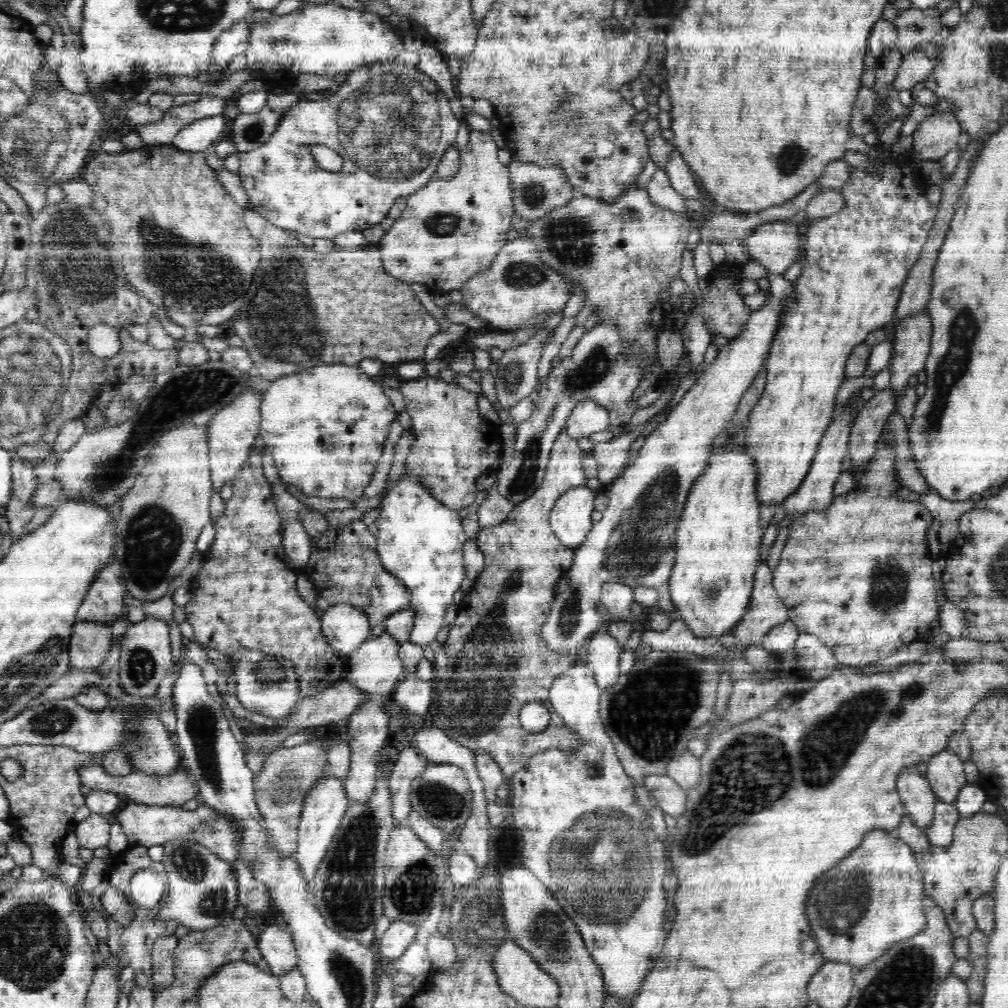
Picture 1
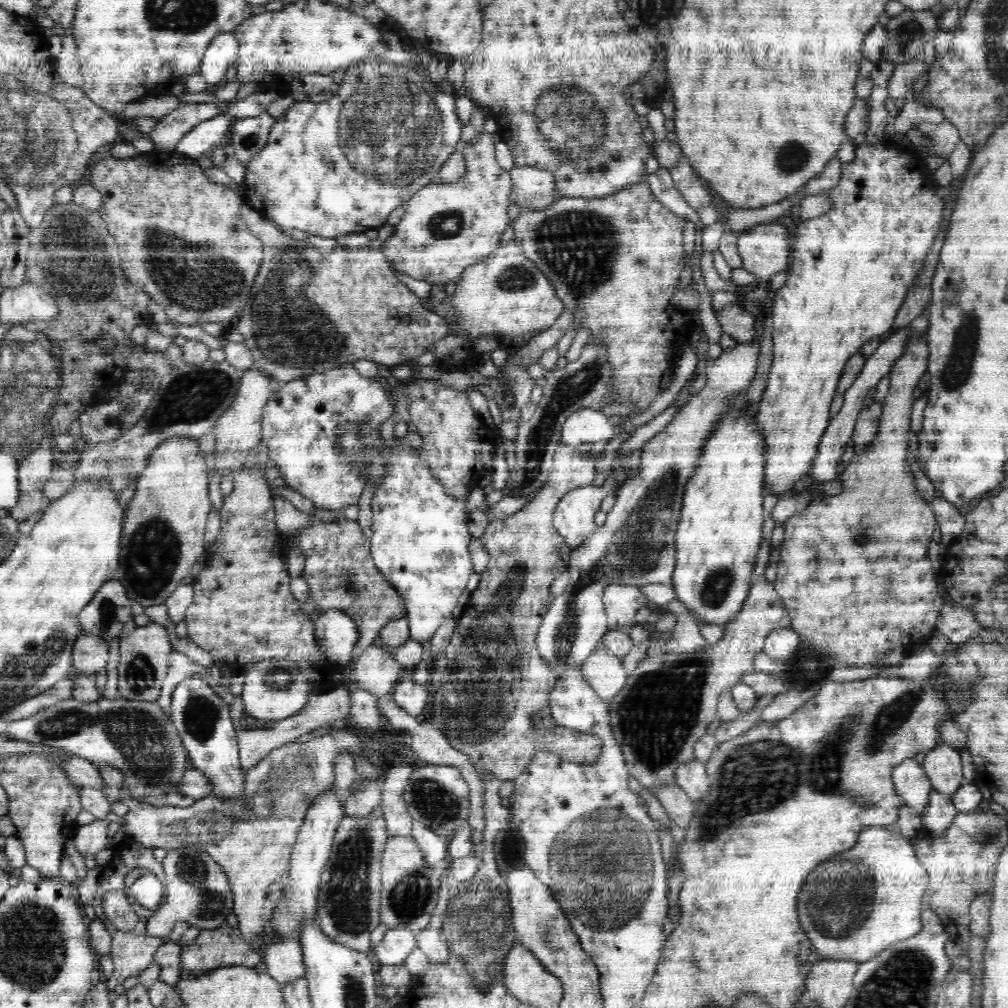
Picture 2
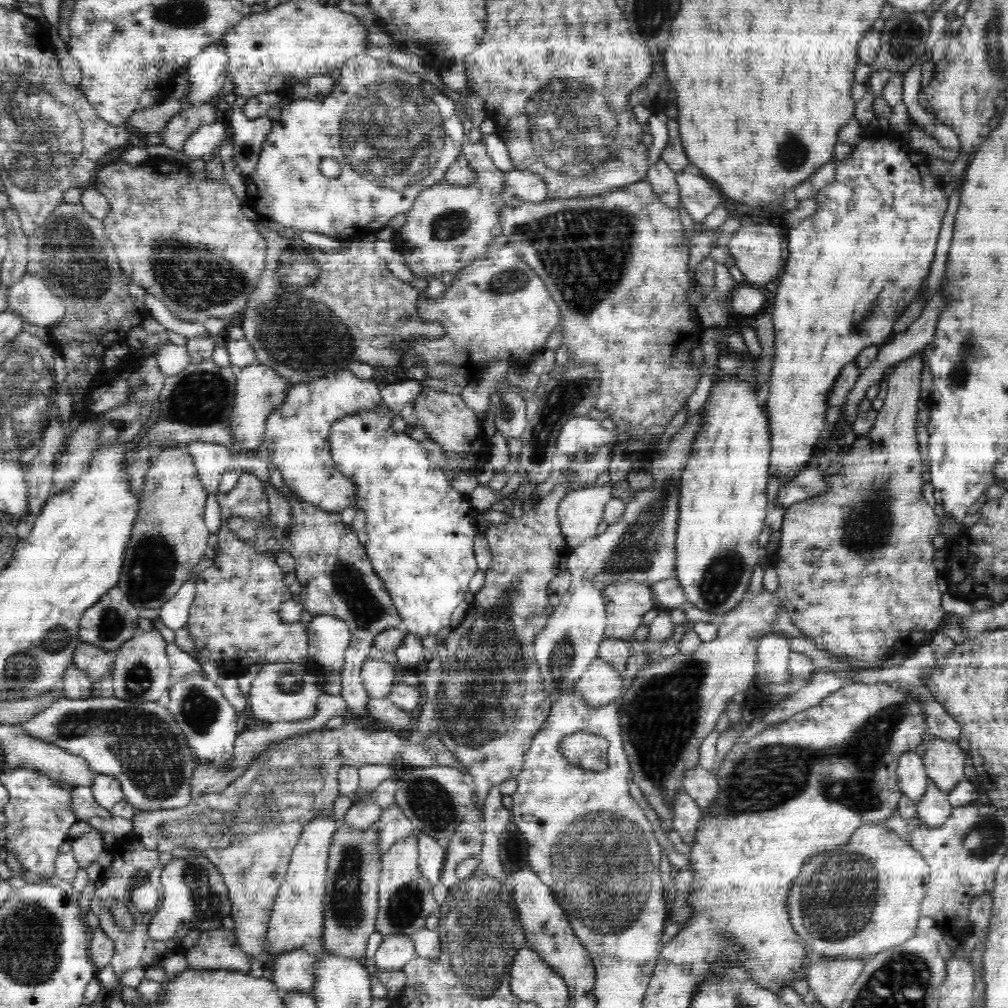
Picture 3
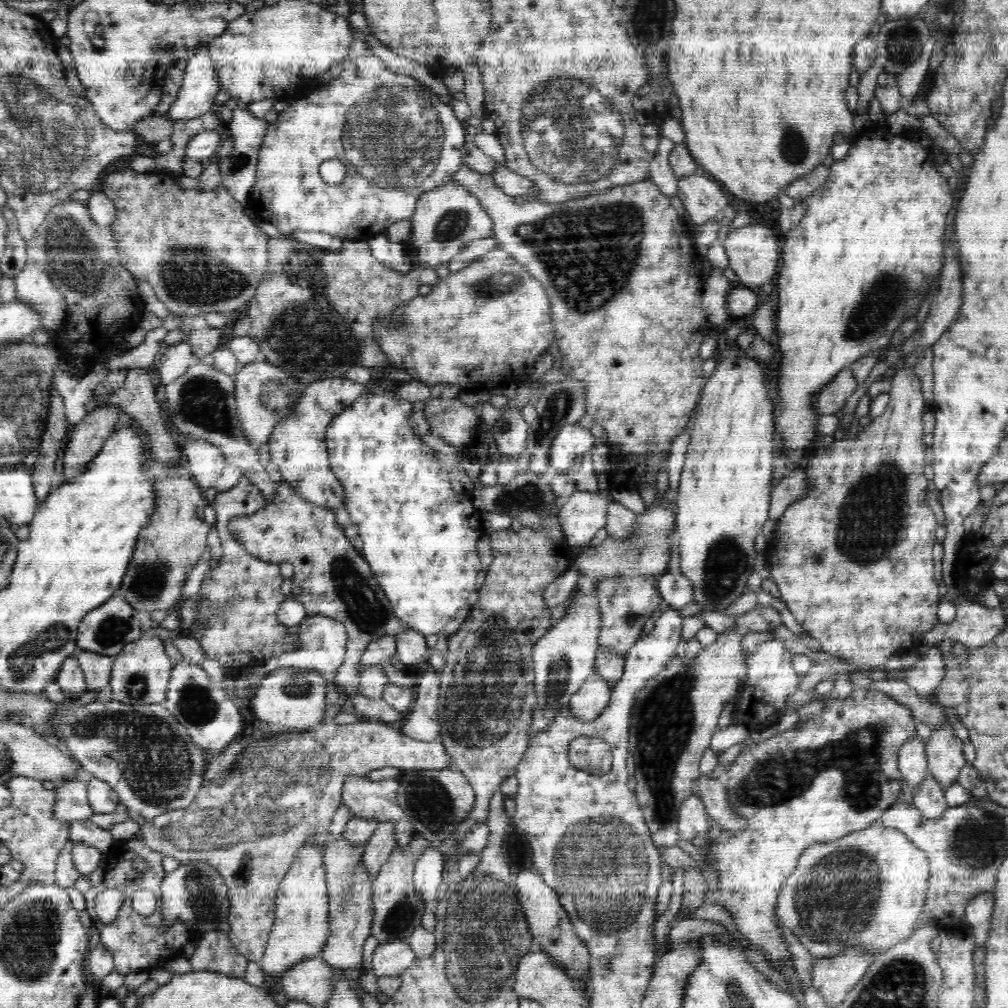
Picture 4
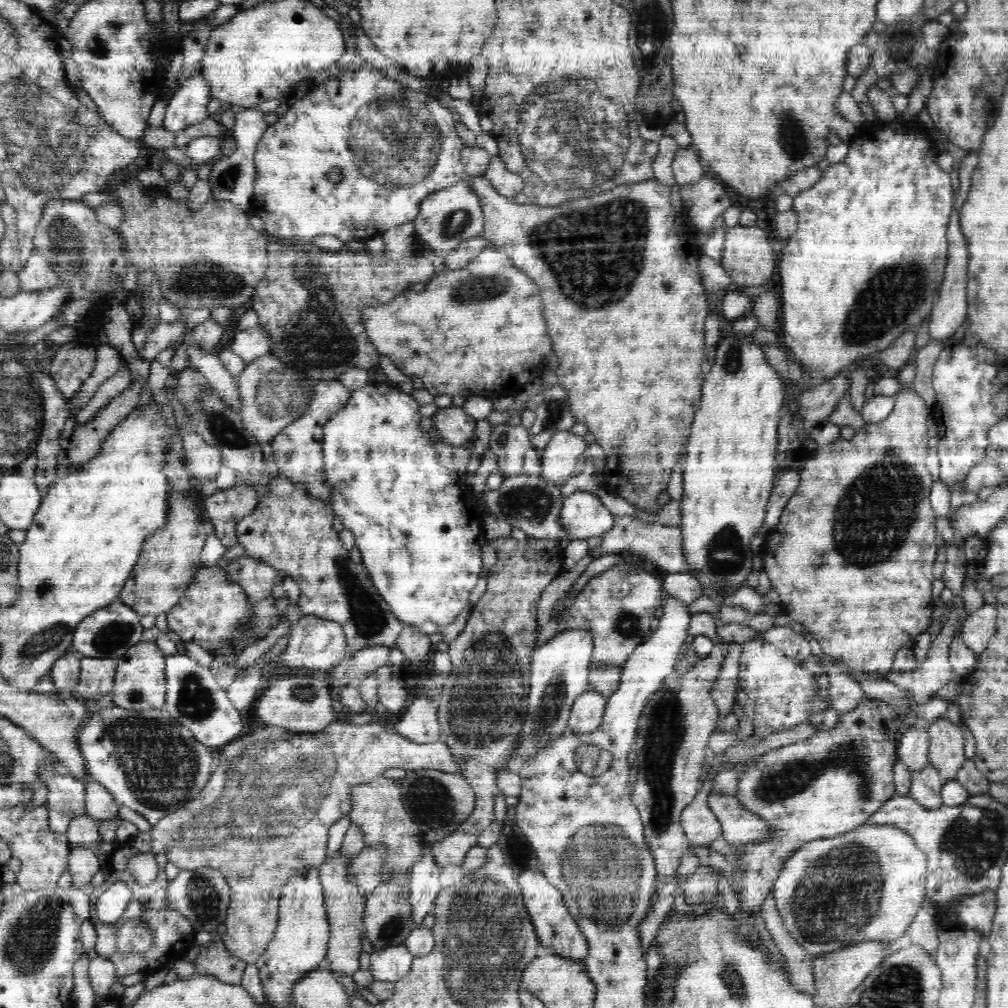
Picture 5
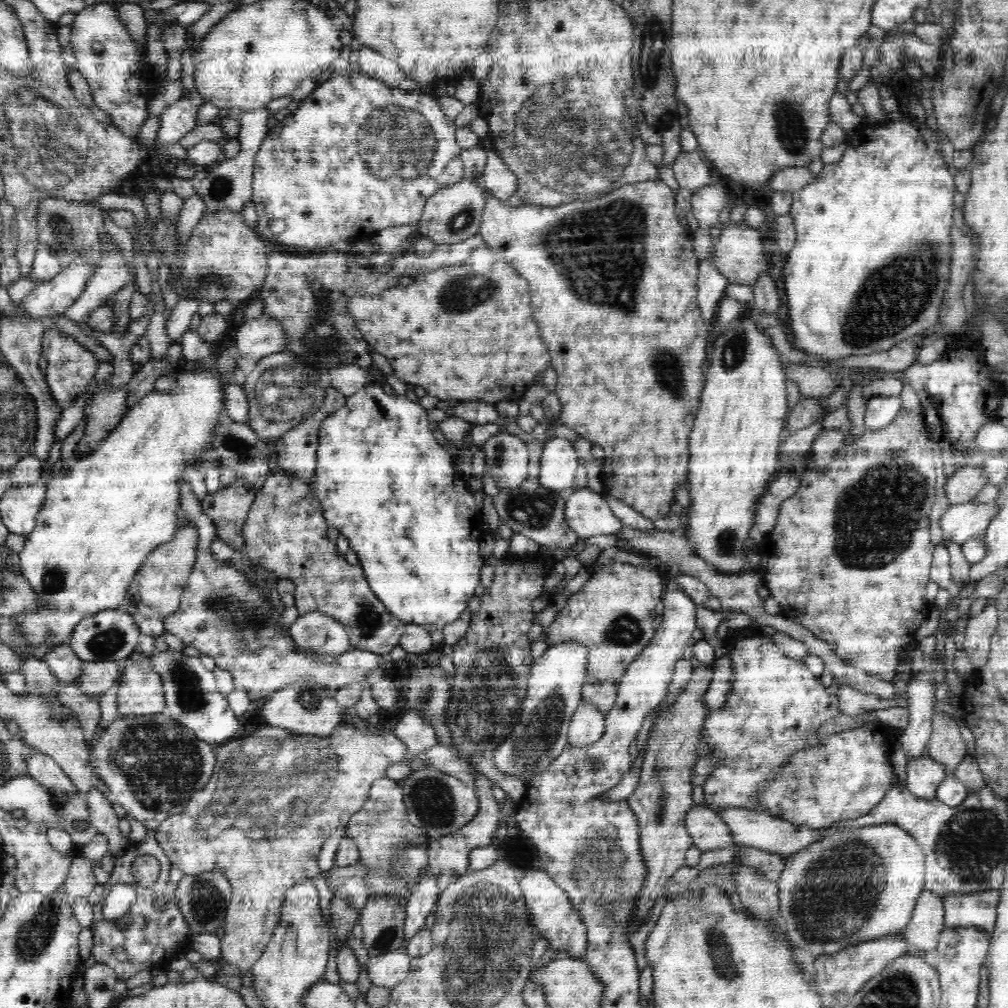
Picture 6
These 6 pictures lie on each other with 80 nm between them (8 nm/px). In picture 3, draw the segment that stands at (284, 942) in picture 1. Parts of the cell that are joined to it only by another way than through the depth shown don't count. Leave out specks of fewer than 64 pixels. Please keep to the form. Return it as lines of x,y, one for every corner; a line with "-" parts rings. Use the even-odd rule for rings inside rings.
296,948
284,954
278,954
272,959
272,976
281,993
303,990
306,994
314,994
316,984
316,957
310,955
310,950

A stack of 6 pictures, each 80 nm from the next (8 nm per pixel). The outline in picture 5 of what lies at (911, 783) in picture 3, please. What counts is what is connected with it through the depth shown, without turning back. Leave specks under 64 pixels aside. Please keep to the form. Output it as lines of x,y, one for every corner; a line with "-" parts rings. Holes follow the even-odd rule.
918,717
918,725
912,725
900,739
897,755
899,761
904,761
910,774
917,773
929,762
929,725
923,718

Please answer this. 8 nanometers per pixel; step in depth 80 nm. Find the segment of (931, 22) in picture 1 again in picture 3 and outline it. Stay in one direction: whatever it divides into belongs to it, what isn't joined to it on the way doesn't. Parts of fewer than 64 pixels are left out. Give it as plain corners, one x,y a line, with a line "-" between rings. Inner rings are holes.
896,11
885,20
881,30
881,46
878,57
871,65
871,73
888,70
893,74
904,73
926,54
926,39
930,32
930,13
928,11

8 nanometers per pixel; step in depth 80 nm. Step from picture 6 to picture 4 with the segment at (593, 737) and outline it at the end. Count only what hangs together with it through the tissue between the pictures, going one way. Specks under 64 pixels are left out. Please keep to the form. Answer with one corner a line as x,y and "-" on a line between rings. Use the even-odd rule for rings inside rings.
593,672
582,688
570,698
569,708
573,716
582,722
596,720
609,703
613,688
599,674

